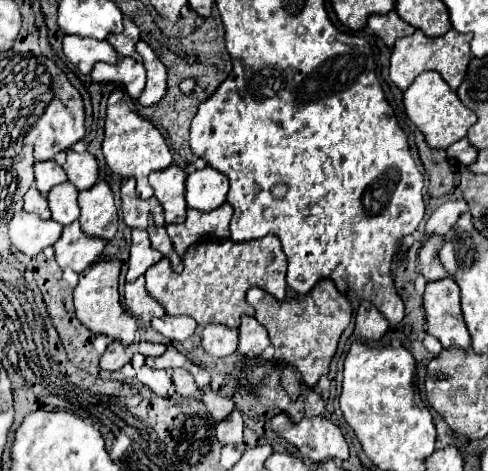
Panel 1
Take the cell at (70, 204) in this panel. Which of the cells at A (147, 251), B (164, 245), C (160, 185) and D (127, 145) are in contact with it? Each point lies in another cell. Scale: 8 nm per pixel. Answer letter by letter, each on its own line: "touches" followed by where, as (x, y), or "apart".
A: apart
B: apart
C: apart
D: apart

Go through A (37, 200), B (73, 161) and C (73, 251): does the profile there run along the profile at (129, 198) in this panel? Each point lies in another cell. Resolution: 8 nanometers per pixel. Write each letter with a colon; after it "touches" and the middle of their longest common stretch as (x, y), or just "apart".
A: apart
B: apart
C: apart

